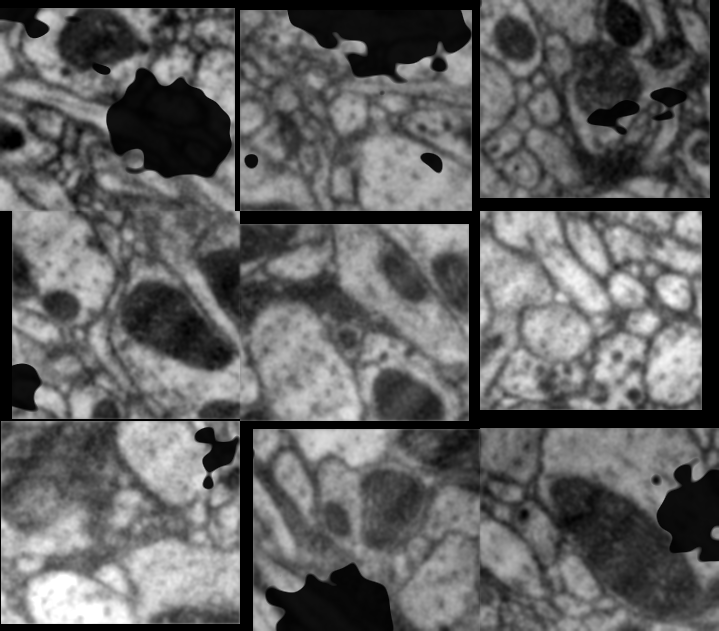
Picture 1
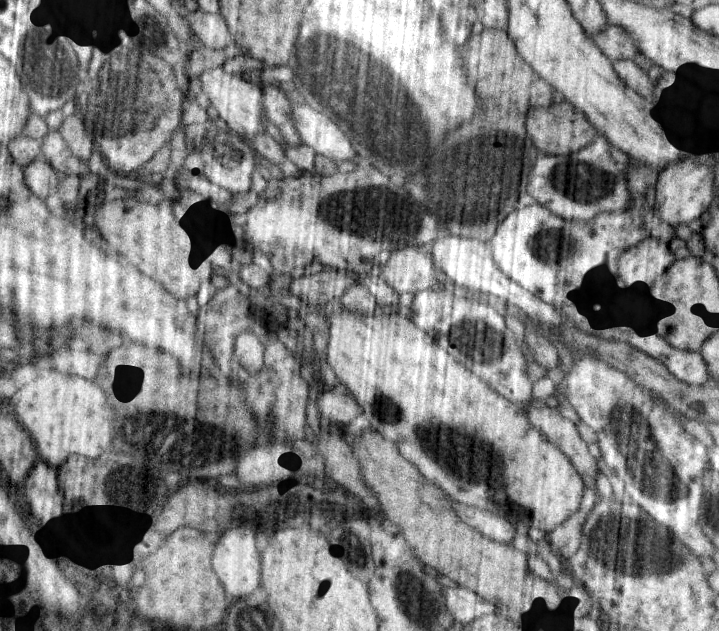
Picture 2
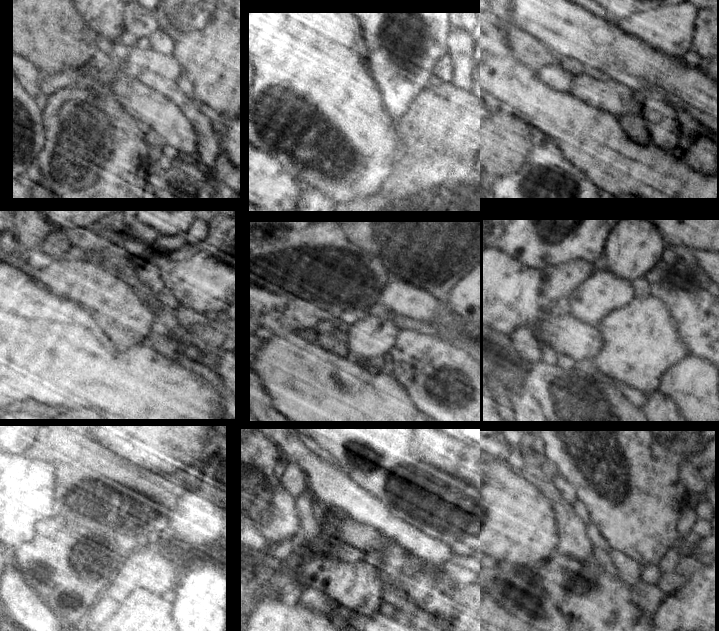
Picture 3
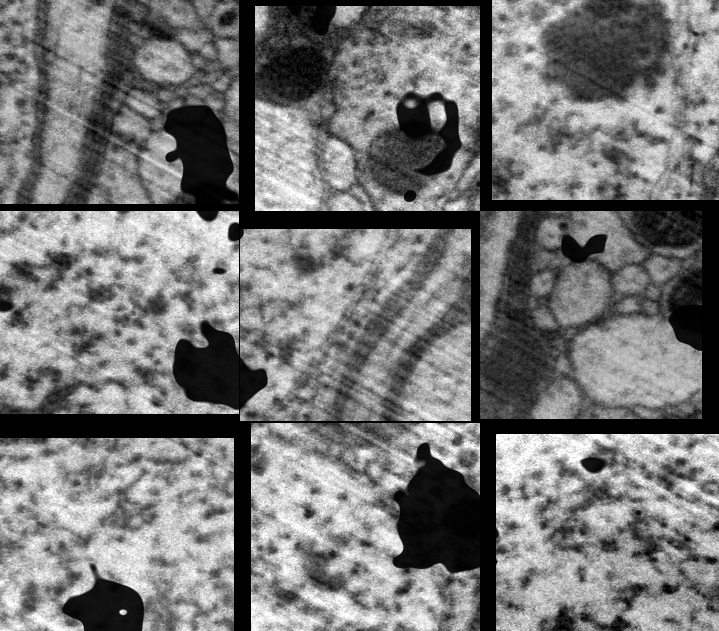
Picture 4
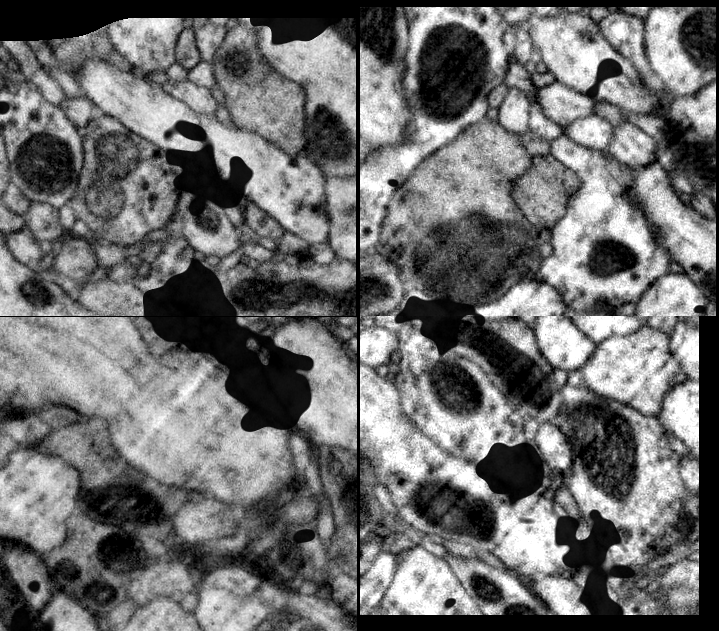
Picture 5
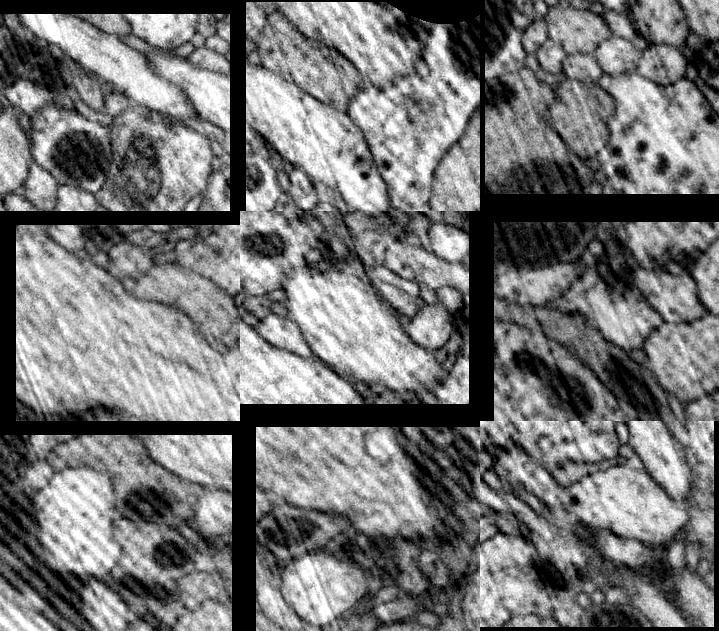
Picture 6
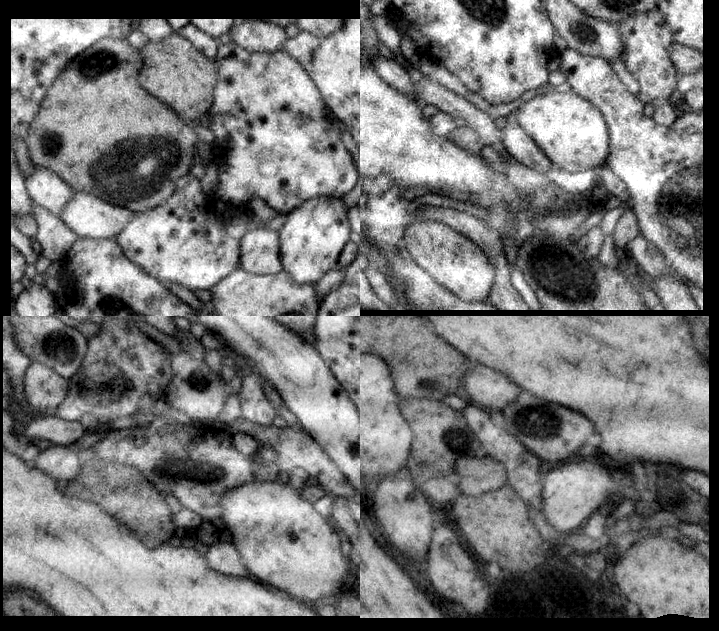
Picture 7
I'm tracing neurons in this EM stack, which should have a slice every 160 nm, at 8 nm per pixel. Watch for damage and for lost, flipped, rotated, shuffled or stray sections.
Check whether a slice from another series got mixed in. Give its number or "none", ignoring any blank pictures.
4

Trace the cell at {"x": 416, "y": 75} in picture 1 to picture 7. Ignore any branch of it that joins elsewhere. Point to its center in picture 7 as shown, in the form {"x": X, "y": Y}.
{"x": 37, "y": 303}

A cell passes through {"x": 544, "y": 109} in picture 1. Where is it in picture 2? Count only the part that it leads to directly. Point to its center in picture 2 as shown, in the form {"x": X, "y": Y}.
{"x": 73, "y": 130}

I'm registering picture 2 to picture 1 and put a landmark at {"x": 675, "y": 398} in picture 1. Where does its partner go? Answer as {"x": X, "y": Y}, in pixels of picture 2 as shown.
{"x": 692, "y": 199}

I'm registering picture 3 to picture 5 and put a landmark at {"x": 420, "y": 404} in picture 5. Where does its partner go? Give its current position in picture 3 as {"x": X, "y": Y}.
{"x": 415, "y": 403}

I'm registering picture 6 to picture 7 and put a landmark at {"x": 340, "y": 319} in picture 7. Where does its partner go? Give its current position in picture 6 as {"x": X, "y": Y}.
{"x": 381, "y": 98}

